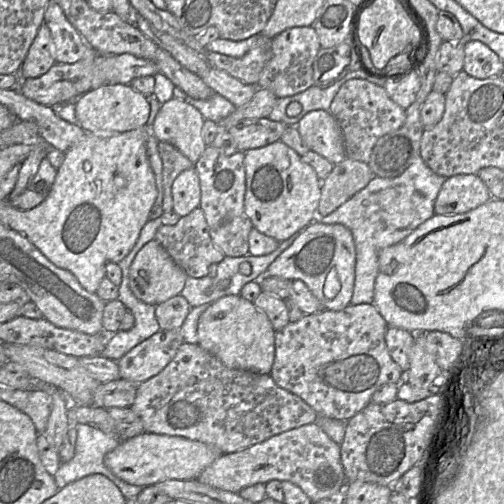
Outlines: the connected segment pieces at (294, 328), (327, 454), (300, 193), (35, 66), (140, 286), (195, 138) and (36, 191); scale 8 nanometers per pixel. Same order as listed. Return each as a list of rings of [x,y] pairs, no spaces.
[[[373,303],[349,304],[339,311],[304,314],[300,320],[275,331],[275,355],[270,376],[277,386],[305,401],[317,416],[348,420],[371,401],[378,387],[404,380],[404,371],[392,359],[385,342],[387,327]]]
[[[316,423],[285,431],[233,453],[222,454],[203,470],[197,480],[234,493],[257,483],[290,481],[298,485],[312,501],[338,498],[348,482],[341,462],[340,445]]]
[[[281,141],[244,152],[244,211],[260,233],[281,243],[297,236],[317,216],[321,182],[315,170]]]
[[[45,23],[40,27],[21,69],[16,73],[22,80],[38,78],[56,64],[52,36]]]
[[[153,239],[134,258],[129,270],[129,287],[136,298],[156,306],[179,295],[187,277],[162,245]]]
[[[172,98],[161,105],[151,133],[158,142],[173,145],[192,163],[196,163],[207,147],[202,138],[204,120],[188,100]]]
[[[45,157],[39,165],[37,174],[27,189],[10,200],[12,207],[21,211],[29,211],[39,206],[48,196],[57,175],[55,169]]]

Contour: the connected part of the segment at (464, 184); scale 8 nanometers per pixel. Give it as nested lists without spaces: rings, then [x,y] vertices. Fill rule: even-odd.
[[[457,174],[445,179],[434,203],[434,213],[461,214],[490,199],[489,189],[477,174]]]

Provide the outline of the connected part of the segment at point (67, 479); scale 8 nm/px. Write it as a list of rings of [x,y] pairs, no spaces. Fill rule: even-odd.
[[[77,424],[76,431],[77,436],[75,454],[73,458],[68,462],[61,463],[58,471],[53,475],[58,489],[62,489],[66,485],[88,475],[102,474],[110,479],[119,488],[126,500],[132,497],[137,497],[137,495],[142,491],[143,487],[126,483],[125,481],[116,477],[104,464],[105,455],[114,450],[121,440],[111,438],[101,430],[86,424]]]

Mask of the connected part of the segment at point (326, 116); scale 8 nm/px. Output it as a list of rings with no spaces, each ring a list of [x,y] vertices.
[[[311,111],[295,127],[307,147],[332,164],[346,158],[342,130],[329,111]]]

